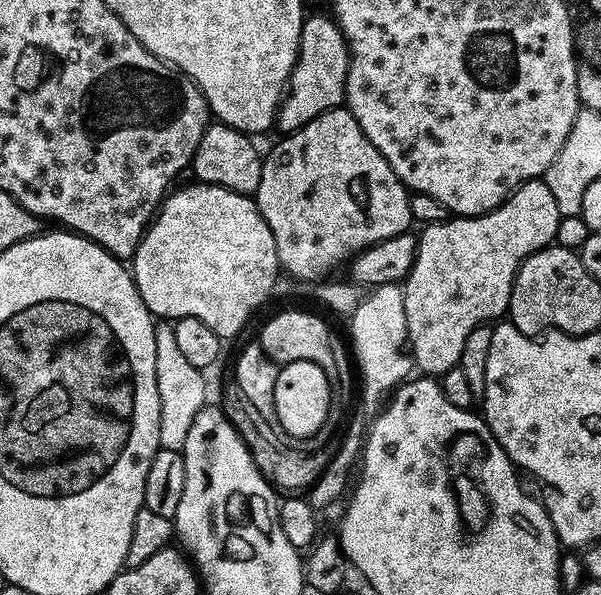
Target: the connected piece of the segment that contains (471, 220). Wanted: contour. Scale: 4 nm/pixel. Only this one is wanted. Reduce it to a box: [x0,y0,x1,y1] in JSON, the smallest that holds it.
[399,179,563,377]

